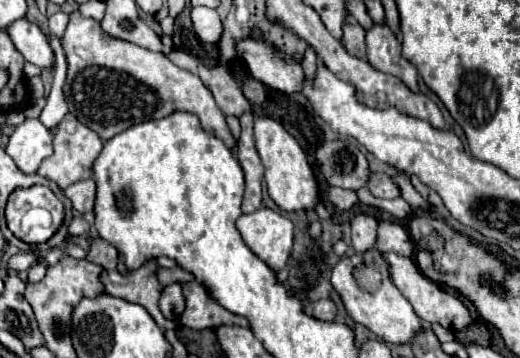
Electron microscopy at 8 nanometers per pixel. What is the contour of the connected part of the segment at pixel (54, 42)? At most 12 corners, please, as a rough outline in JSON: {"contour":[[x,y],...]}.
{"contour":[[50,37],[56,55],[54,81],[40,121],[48,129],[68,113],[64,101],[66,55],[58,37]]}

